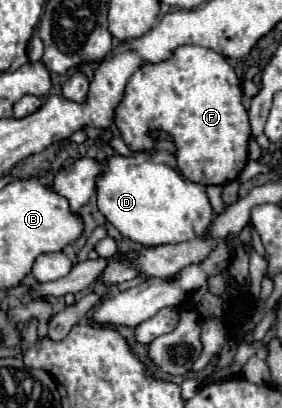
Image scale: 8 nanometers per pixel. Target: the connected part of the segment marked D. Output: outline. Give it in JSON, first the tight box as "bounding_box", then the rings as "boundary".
{"bounding_box":[97,135,213,247],"boundary":[[[159,135],[159,145],[153,149],[155,153],[135,153],[131,157],[109,157],[107,171],[97,177],[97,205],[105,219],[117,227],[117,231],[145,247],[169,245],[179,241],[191,241],[193,237],[203,237],[207,233],[207,225],[213,221],[213,209],[207,197],[207,189],[203,185],[187,181],[175,167],[175,159],[171,155],[173,143],[167,135]]]}

